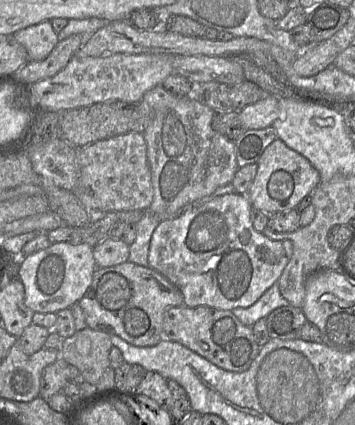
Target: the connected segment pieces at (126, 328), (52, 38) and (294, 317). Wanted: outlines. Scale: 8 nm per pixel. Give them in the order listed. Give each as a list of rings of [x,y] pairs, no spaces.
[[[127,261],[111,267],[97,268],[90,287],[77,303],[84,311],[89,328],[116,334],[135,346],[148,347],[162,340],[164,313],[169,308],[182,306],[184,297],[158,271]]]
[[[43,21],[19,30],[13,37],[25,48],[28,62],[44,60],[59,42],[51,21]]]
[[[281,306],[266,317],[270,338],[293,340],[299,338],[299,330],[307,322],[302,308]]]

